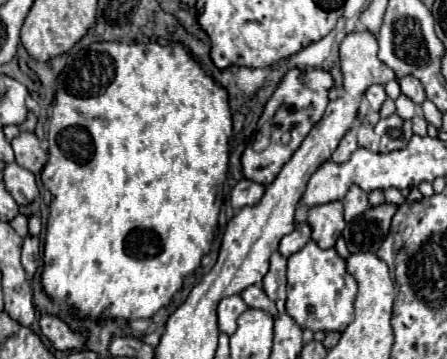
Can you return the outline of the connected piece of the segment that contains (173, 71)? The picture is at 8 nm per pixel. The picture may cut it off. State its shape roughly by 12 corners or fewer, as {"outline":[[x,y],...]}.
{"outline":[[95,42],[49,116],[43,290],[151,318],[209,252],[227,90]]}

